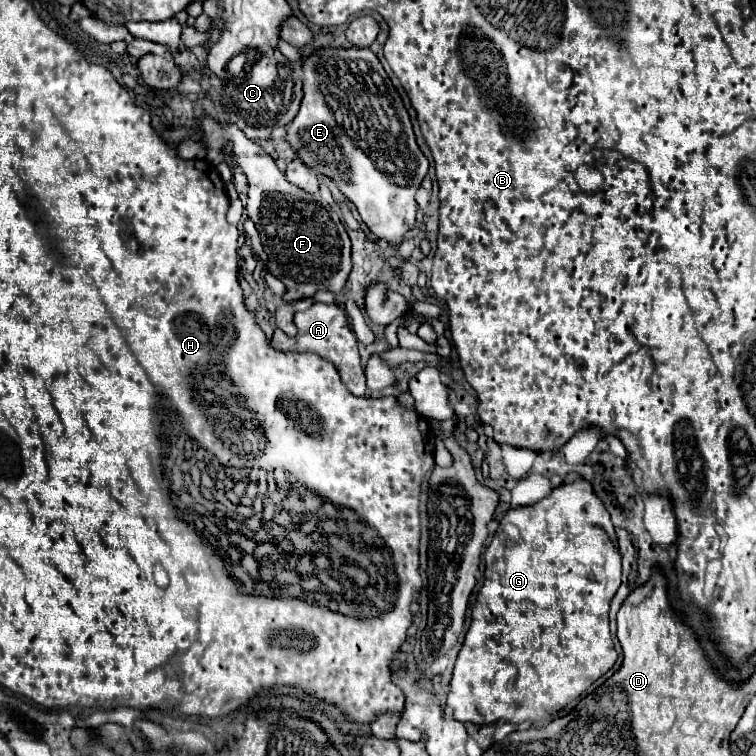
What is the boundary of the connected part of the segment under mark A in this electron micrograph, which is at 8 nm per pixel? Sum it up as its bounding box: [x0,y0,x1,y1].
[270,303,366,395]

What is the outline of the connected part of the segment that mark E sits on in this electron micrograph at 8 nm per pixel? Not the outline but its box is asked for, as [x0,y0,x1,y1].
[286,47,430,253]

